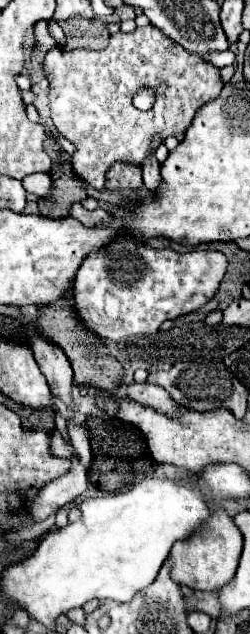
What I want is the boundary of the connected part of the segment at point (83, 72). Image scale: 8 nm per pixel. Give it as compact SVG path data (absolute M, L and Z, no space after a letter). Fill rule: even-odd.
M149 25L145 29L137 27L133 33L115 33L111 35L109 45L103 51L91 49L73 49L63 53L61 49L51 49L43 59L43 73L47 77L49 91L49 107L51 119L57 131L67 137L75 145L73 153L73 169L91 187L103 191L105 173L115 161L131 161L143 165L147 151L151 151L153 135L161 135L161 139L175 135L183 139L185 129L191 125L197 109L209 101L213 101L221 93L219 69L201 59L197 53L189 53L179 43L161 33L161 29ZM141 87L153 87L157 93L157 101L149 111L137 111L131 103L133 95Z

